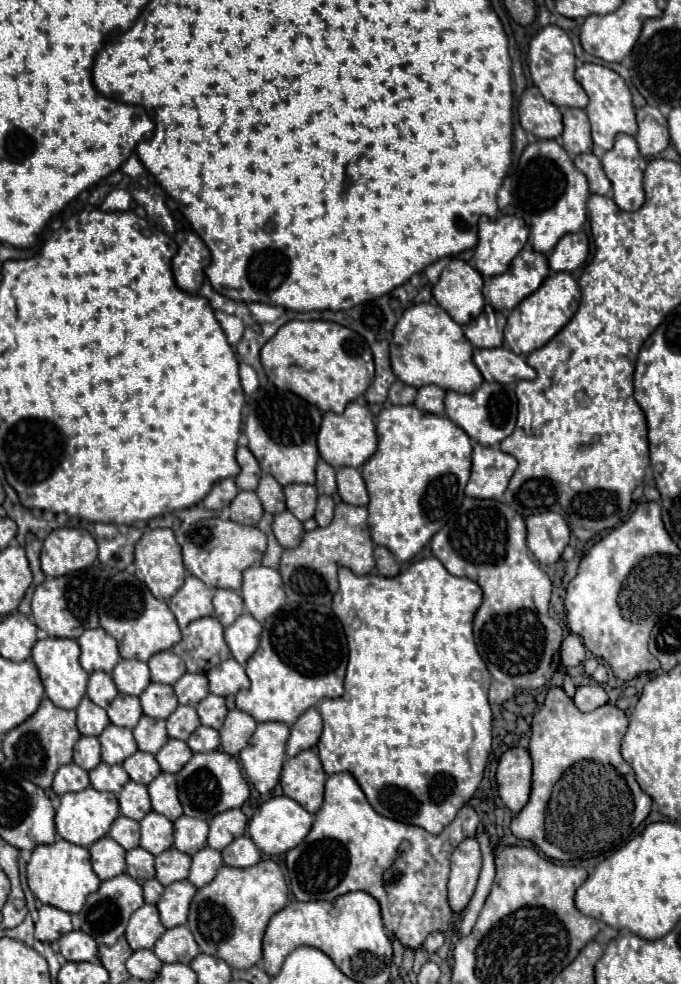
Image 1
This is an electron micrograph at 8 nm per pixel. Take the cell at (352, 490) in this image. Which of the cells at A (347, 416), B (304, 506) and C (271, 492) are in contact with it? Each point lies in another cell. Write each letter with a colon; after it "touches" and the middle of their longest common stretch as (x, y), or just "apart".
A: touches (347, 465)
B: apart
C: apart

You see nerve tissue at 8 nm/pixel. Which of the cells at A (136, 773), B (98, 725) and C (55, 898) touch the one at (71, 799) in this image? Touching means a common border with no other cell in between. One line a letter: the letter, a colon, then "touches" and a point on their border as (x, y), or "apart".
A: apart
B: apart
C: touches (71, 842)

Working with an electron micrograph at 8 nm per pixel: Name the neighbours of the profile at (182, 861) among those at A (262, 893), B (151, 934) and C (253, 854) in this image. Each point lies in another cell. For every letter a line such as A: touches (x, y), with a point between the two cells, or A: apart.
A: apart
B: apart
C: apart

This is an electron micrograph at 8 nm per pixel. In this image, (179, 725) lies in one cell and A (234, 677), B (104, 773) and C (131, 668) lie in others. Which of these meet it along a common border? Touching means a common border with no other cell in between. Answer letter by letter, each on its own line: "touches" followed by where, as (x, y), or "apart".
A: apart
B: apart
C: apart

